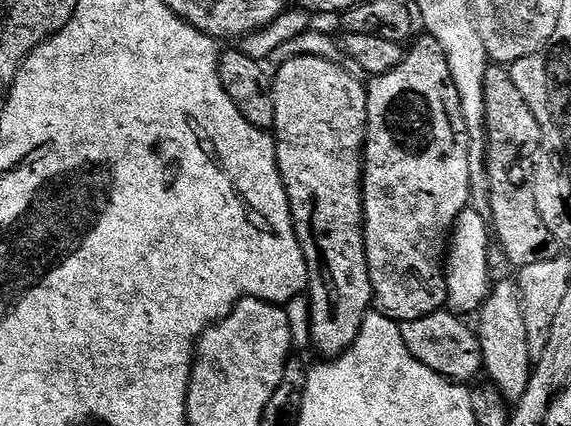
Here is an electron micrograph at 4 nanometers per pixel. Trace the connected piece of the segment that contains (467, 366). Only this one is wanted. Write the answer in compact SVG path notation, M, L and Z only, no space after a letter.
M440 309L429 313L415 321L400 326L401 341L405 349L417 361L429 365L437 373L441 373L447 379L454 379L456 383L470 384L475 374L483 371L483 361L479 357L479 337L474 330L471 331L462 323L458 314L447 309Z

